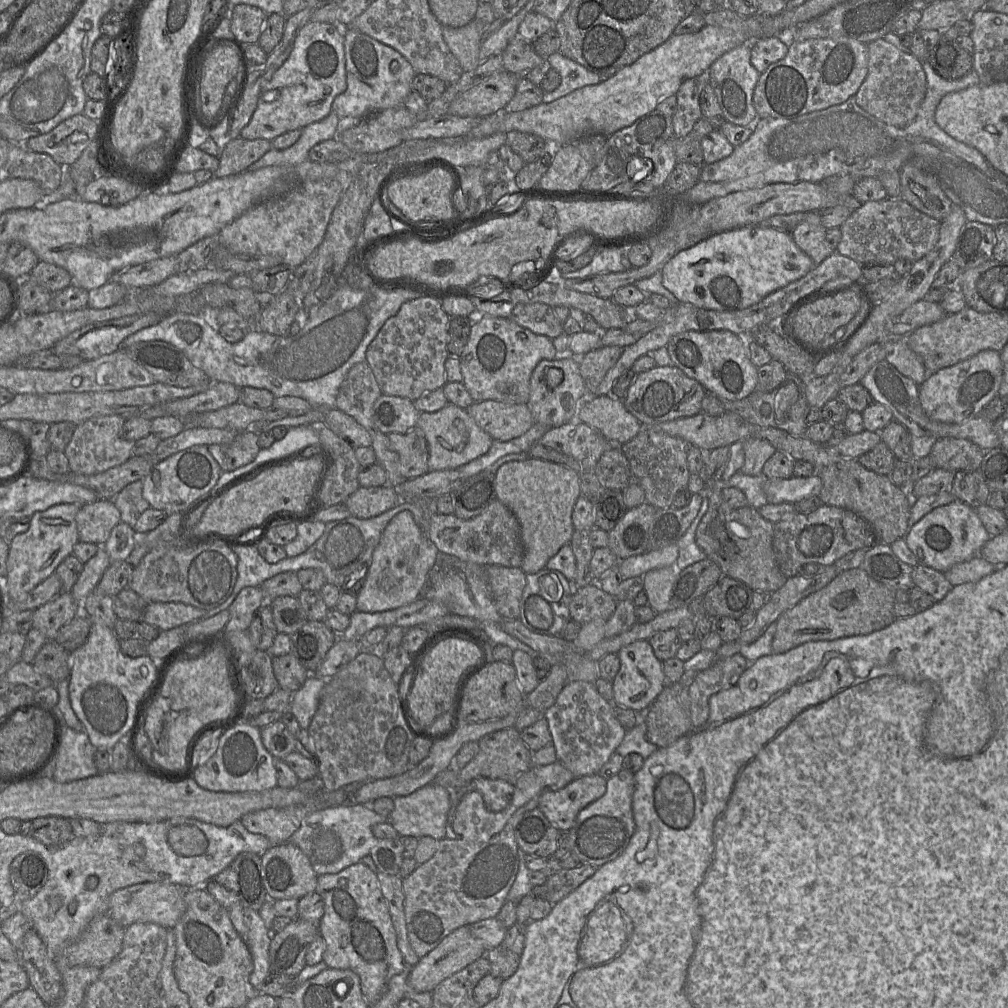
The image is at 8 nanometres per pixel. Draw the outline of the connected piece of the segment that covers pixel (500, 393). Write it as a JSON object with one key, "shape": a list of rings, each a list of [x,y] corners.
{"shape":[[[477,315],[460,355],[463,384],[474,402],[494,400],[526,404],[530,396],[530,377],[541,360],[554,360],[558,353],[550,338],[519,326],[510,318]]]}

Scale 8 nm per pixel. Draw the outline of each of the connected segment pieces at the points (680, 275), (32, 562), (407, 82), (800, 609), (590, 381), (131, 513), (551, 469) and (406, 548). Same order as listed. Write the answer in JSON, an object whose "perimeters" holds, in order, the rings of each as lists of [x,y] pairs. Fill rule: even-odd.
{"perimeters":[[[[748,225],[712,235],[679,251],[662,268],[662,283],[680,303],[717,311],[741,310],[770,293],[805,276],[815,267],[812,259],[793,240],[791,233],[770,226]]],[[[57,504],[35,512],[30,518],[26,532],[16,535],[9,543],[7,571],[2,583],[7,599],[24,597],[38,584],[47,579],[59,564],[73,553],[74,545],[79,542],[75,517],[79,504]]],[[[344,29],[344,53],[346,65],[346,90],[335,97],[332,111],[339,117],[338,134],[357,125],[360,120],[379,111],[403,106],[412,89],[416,73],[409,61],[397,50],[387,46],[360,31]],[[392,61],[399,64],[398,71],[392,72]]],[[[860,567],[840,572],[824,588],[808,595],[777,619],[773,652],[784,653],[809,641],[837,640],[882,630],[896,620],[895,592]]],[[[602,346],[579,358],[580,374],[590,396],[596,394],[597,387],[616,364],[623,350],[618,346]]],[[[138,480],[125,486],[114,498],[113,503],[120,512],[121,521],[134,527],[139,516],[150,507],[142,496],[143,481]]],[[[542,459],[511,461],[497,470],[495,491],[497,499],[520,523],[524,547],[521,569],[525,574],[534,574],[546,568],[547,562],[572,539],[572,512],[581,495],[579,474],[560,464]]],[[[398,513],[386,526],[373,552],[366,581],[357,593],[356,610],[383,612],[416,601],[428,585],[428,575],[436,565],[438,553],[436,545],[423,534],[412,513]]]]}

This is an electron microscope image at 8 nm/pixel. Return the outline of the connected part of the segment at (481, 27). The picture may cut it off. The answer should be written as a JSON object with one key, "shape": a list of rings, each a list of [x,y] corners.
{"shape":[[[472,20],[467,25],[458,28],[448,26],[442,27],[443,39],[451,53],[459,61],[464,72],[475,70],[481,63],[480,43],[483,32],[487,26],[489,25]]]}

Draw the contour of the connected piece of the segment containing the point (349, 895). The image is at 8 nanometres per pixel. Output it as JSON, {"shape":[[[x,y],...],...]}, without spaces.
{"shape":[[[358,862],[338,873],[318,876],[316,892],[324,902],[324,915],[319,922],[319,934],[325,941],[323,961],[329,968],[355,972],[360,977],[362,994],[368,1004],[376,1003],[386,992],[390,979],[405,969],[390,910],[376,874],[364,863]]]}

